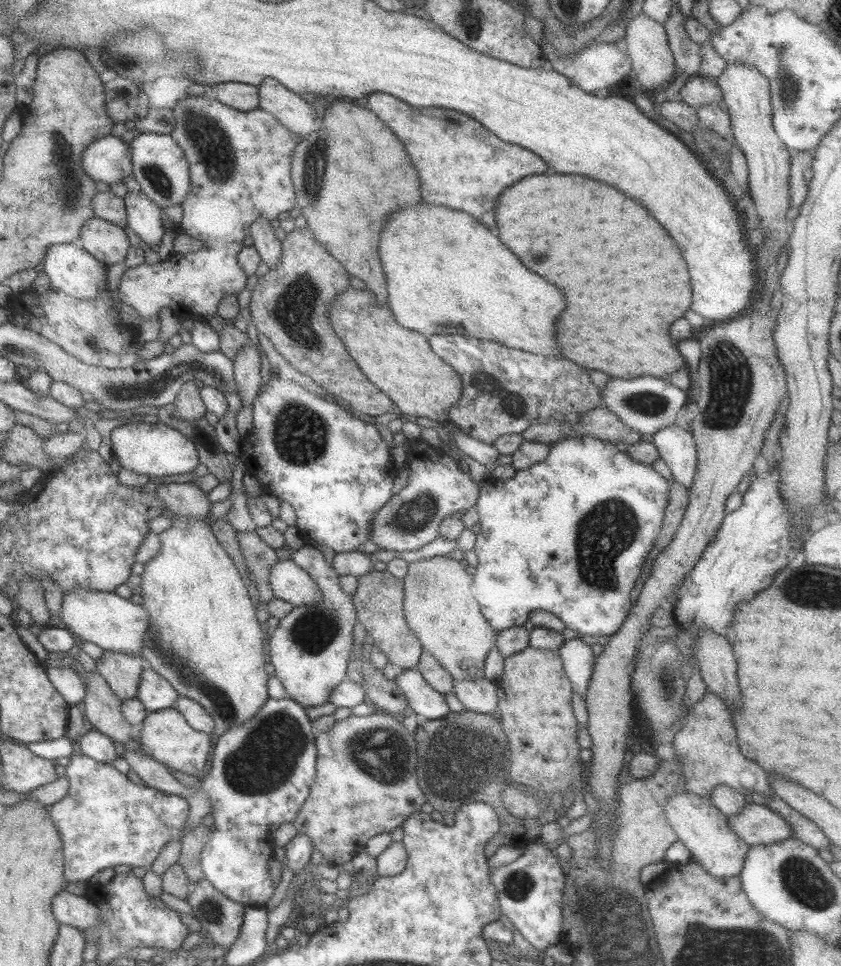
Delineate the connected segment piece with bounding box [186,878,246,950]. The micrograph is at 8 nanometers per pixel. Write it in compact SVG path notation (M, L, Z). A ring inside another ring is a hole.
M205 878L191 888L186 899L192 906L192 915L199 920L201 932L207 933L216 945L229 950L242 928L246 906L232 902Z

